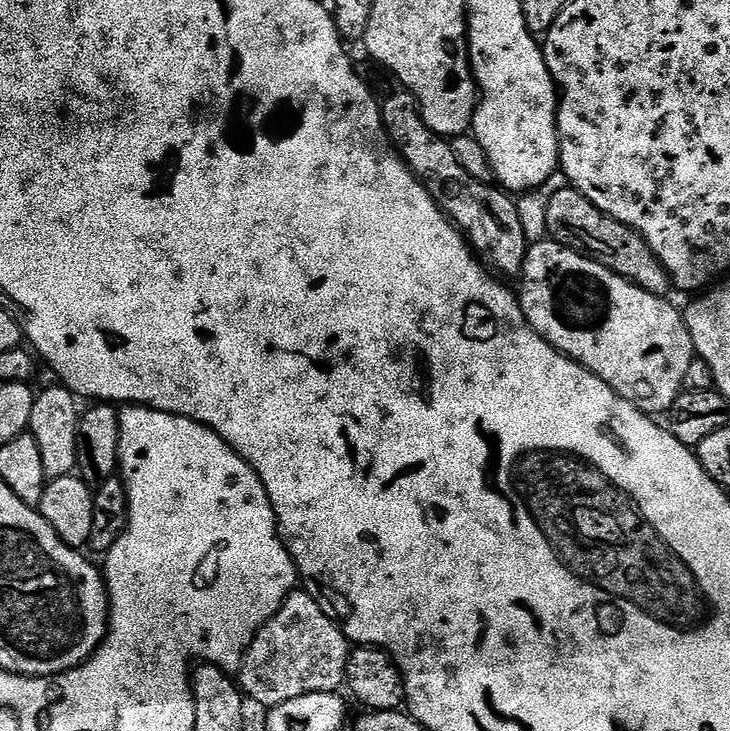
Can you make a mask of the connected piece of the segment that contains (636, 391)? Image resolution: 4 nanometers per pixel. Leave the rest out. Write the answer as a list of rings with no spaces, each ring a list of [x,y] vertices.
[[[551,238],[537,240],[529,247],[518,283],[518,299],[532,329],[559,352],[602,378],[623,400],[643,412],[664,414],[679,398],[694,353],[683,311],[676,309],[671,299],[634,286],[591,256],[564,248]]]

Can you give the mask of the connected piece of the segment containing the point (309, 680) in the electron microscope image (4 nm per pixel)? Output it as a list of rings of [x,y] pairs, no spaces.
[[[294,590],[282,602],[282,606],[252,639],[252,645],[244,653],[244,661],[238,669],[238,683],[247,699],[261,704],[264,710],[290,702],[290,698],[302,698],[302,694],[315,692],[334,692],[344,684],[346,662],[350,651],[350,641],[344,635],[344,629],[334,623],[315,598],[306,591]]]

